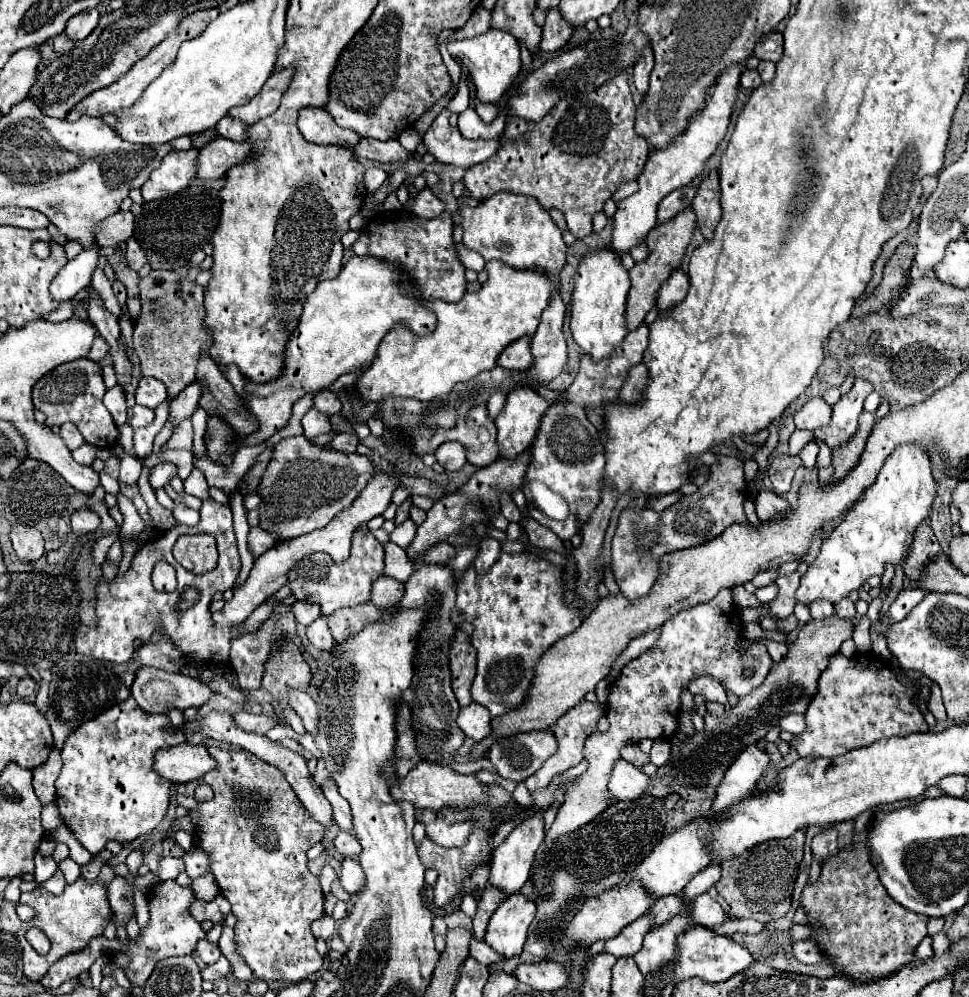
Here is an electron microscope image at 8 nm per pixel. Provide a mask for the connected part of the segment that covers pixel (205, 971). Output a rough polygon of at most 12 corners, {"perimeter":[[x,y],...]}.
{"perimeter":[[221,957],[201,969],[201,977],[215,981],[231,971],[229,961]]}

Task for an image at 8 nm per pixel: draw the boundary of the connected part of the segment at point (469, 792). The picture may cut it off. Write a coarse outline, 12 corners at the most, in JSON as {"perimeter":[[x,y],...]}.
{"perimeter":[[419,761],[391,787],[415,807],[469,807],[485,785]]}

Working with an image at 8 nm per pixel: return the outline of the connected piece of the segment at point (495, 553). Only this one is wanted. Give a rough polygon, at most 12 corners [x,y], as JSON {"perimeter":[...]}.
{"perimeter":[[481,539],[473,561],[477,571],[487,571],[499,559],[501,543]]}

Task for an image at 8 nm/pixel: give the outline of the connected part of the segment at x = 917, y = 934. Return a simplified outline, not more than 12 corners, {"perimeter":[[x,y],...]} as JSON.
{"perimeter":[[867,843],[801,893],[833,967],[871,981],[915,961],[927,917],[895,903]]}

